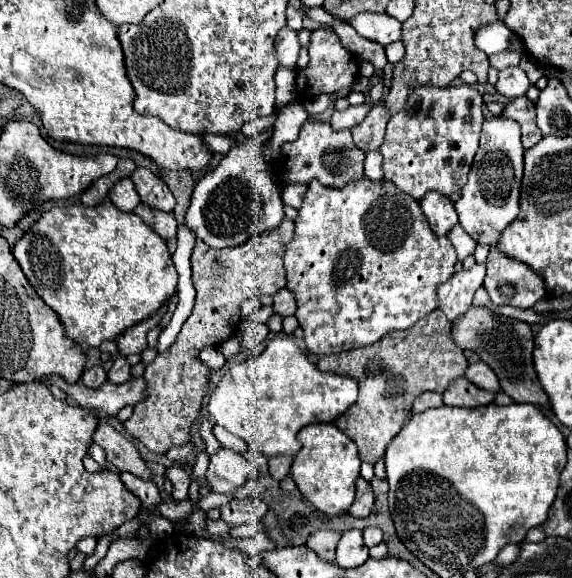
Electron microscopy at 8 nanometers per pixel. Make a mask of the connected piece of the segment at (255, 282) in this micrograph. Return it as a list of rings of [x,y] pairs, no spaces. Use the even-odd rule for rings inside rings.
[[[283,218],[283,222],[275,230],[269,230],[269,234],[253,236],[237,248],[211,250],[203,240],[197,240],[191,254],[193,286],[197,290],[193,312],[169,350],[157,354],[157,358],[147,366],[147,402],[139,402],[133,408],[133,416],[125,422],[125,430],[145,444],[147,450],[165,454],[171,446],[183,446],[189,442],[189,430],[193,422],[201,418],[201,400],[209,388],[209,368],[199,360],[199,352],[205,346],[219,346],[233,336],[241,320],[239,306],[243,300],[261,298],[265,294],[275,296],[285,286],[283,254],[287,242],[291,240],[293,220],[289,218]],[[219,270],[223,274],[219,274]]]

